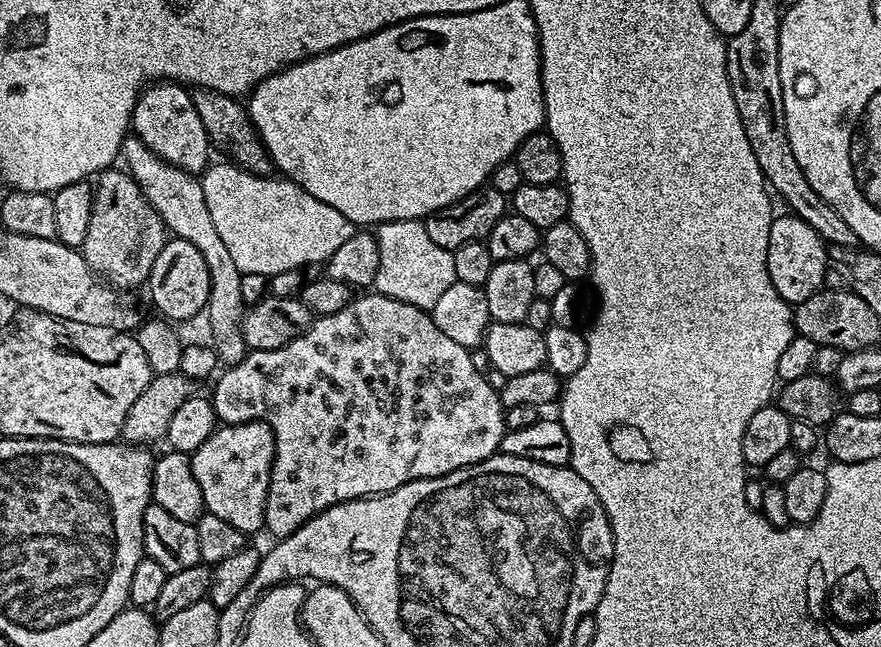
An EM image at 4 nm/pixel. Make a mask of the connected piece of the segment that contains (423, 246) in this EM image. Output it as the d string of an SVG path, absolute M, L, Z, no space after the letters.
M391 220L389 224L379 225L374 235L380 255L374 288L379 295L431 310L440 295L457 280L452 252L437 246L420 220Z

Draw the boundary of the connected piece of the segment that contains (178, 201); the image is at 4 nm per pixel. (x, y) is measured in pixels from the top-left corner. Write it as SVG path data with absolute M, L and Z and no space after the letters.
M135 134L125 136L120 156L128 163L125 164L127 172L136 179L150 206L158 210L165 229L175 239L190 242L190 246L198 246L198 254L202 254L202 259L206 261L206 270L210 270L210 298L206 317L208 316L208 328L212 331L211 343L221 365L231 366L238 363L249 351L244 341L246 305L242 298L242 274L238 266L234 266L234 257L230 255L230 250L226 250L214 221L210 219L206 194L202 194L199 179L193 173L184 172L154 154L154 150L147 148Z

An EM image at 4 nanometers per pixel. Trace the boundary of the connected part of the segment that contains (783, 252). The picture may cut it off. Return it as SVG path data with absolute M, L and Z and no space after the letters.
M777 215L770 226L770 242L766 246L766 270L770 274L770 282L774 286L776 293L787 304L795 306L806 302L806 298L810 298L810 294L819 292L821 288L825 287L824 275L828 272L828 252L830 252L830 248L814 230L814 226L810 226L797 216L783 215Z

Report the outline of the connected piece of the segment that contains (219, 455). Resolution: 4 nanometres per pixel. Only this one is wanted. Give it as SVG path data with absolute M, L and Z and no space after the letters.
M248 418L245 424L228 424L217 427L215 432L198 446L198 450L191 453L194 478L198 478L198 487L202 490L204 507L207 512L214 514L214 518L222 518L230 522L234 530L251 534L264 528L264 515L266 514L266 494L270 486L272 463L276 457L276 439L270 426L263 420Z

